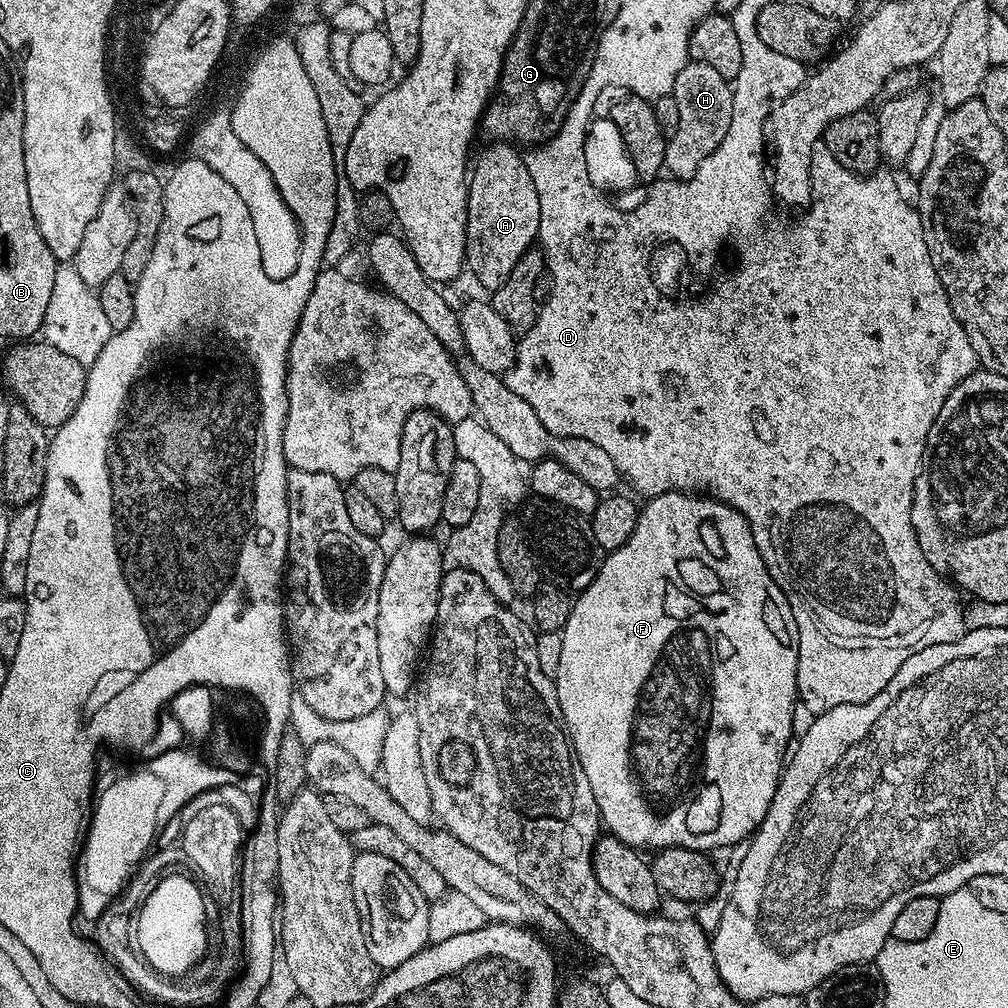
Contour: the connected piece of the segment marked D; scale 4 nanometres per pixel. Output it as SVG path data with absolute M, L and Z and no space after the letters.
M576 108L576 120L572 120L572 128L564 128L564 132L557 130L556 133L560 135L560 140L569 140L568 144L560 144L560 148L550 148L545 142L540 145L544 152L536 151L536 156L532 156L532 160L524 160L530 170L530 178L534 178L534 190L538 190L538 206L540 207L538 244L542 249L547 271L549 273L552 271L552 293L549 294L548 301L544 305L543 303L539 305L531 328L523 333L524 341L522 339L519 341L514 363L510 369L503 373L504 385L510 390L514 390L514 394L526 398L526 402L530 402L530 406L534 406L536 412L553 412L558 419L564 420L565 426L568 427L565 429L571 435L586 438L590 442L594 442L594 446L602 446L602 450L606 454L610 454L610 462L614 462L614 466L621 477L625 481L629 480L644 495L644 498L660 496L663 492L673 490L707 490L714 494L715 499L722 500L732 508L738 509L748 519L748 525L754 534L756 549L760 557L764 559L764 565L774 578L774 582L782 590L782 594L786 594L786 598L792 607L794 622L796 623L796 649L798 650L796 690L803 711L805 708L806 711L812 712L811 714L819 714L829 712L831 708L836 708L839 704L865 704L870 702L870 698L877 696L888 685L890 678L894 678L894 674L898 674L898 670L902 666L902 662L906 662L906 658L910 658L916 652L921 652L924 648L954 642L966 631L964 608L962 603L960 604L959 598L956 597L957 589L941 573L937 572L936 567L928 561L916 537L916 531L912 525L912 491L916 485L916 475L919 474L920 466L924 463L926 455L924 447L928 441L930 426L934 426L934 418L938 418L938 410L942 410L944 399L950 394L950 390L954 390L954 386L958 386L966 377L977 371L978 361L970 338L952 312L948 295L944 292L934 262L930 258L930 250L924 241L924 224L920 220L919 211L913 205L911 208L904 201L903 194L896 189L895 178L887 176L884 170L877 171L870 176L856 176L850 170L843 168L834 158L834 154L830 154L828 148L817 146L812 150L812 198L806 208L808 213L797 224L792 224L789 228L782 229L781 232L765 231L759 238L753 239L750 246L744 246L741 254L742 262L738 264L733 273L721 275L718 279L720 281L712 289L709 290L708 288L699 298L693 299L691 302L681 302L679 299L661 295L658 289L653 287L648 276L644 276L644 264L640 264L640 260L632 260L632 252L628 252L628 260L624 260L624 238L618 238L614 234L602 234L602 232L598 234L598 232L590 230L588 226L584 226L580 218L576 220L574 218L576 214L570 212L570 202L574 202L570 198L572 178L574 176L588 176L587 166L584 165L583 142L585 137L580 135L580 128L576 128L576 124L580 124L580 120L584 120L584 112L589 112L588 108Z

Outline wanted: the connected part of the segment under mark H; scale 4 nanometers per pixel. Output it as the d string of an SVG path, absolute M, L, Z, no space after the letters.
M689 59L674 78L671 96L678 102L678 130L668 137L664 166L669 177L690 179L705 161L708 154L717 150L718 144L729 129L733 85L725 76L706 66L706 62Z

